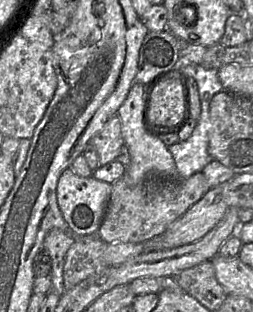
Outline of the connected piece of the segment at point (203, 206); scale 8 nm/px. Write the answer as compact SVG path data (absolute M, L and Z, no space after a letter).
M220 187L210 189L163 234L144 242L144 252L173 249L200 240L218 224L228 207Z

